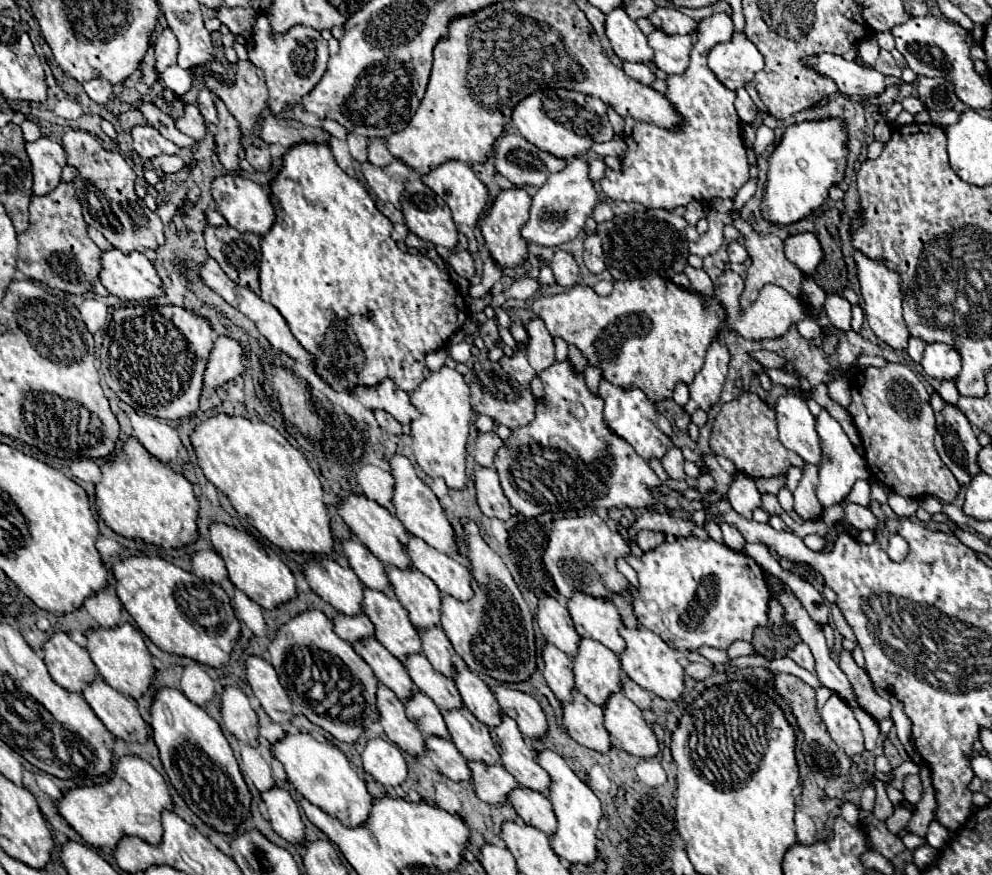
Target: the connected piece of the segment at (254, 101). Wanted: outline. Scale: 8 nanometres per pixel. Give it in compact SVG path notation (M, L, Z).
M239 61L235 65L233 85L227 85L213 75L205 75L205 85L227 105L231 115L237 119L243 139L249 139L249 135L255 133L259 115L267 107L269 99L263 71L251 63Z

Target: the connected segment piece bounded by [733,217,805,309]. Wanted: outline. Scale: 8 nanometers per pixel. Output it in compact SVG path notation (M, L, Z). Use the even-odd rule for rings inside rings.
M737 217L733 221L733 225L741 231L741 237L745 237L745 245L747 245L747 251L749 251L749 257L753 261L753 265L747 269L747 283L745 283L745 291L739 299L739 307L741 309L747 309L755 299L757 299L757 293L763 285L767 283L775 283L779 287L783 287L785 291L789 291L793 297L797 299L803 299L803 281L805 281L805 273L789 263L789 259L785 259L785 251L783 251L783 241L775 235L767 235L767 237L761 237L753 231L753 227L749 223L745 223L741 217Z

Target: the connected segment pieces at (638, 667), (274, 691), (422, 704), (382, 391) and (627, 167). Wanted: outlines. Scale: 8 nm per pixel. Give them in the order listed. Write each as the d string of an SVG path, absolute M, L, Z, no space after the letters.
M621 627L621 637L625 639L627 649L619 655L619 659L621 669L627 673L627 677L661 699L677 701L685 689L685 669L679 665L679 651L645 627L639 629Z
M249 657L247 659L247 679L249 679L249 685L255 697L261 701L265 713L275 723L289 723L295 717L287 691L281 687L271 663L267 663L261 657Z
M415 691L413 697L409 701L405 701L405 711L407 711L407 717L417 725L417 729L425 737L435 735L435 737L449 739L449 731L445 727L439 707L425 693Z
M383 379L377 387L357 387L349 393L367 409L383 409L403 425L409 425L413 419L419 417L419 411L413 407L409 393L397 389L391 379Z
M715 13L699 23L699 37L691 51L691 63L685 73L667 79L667 97L683 117L683 131L671 133L649 123L637 123L627 139L627 153L621 159L623 171L605 171L601 189L615 201L635 201L647 209L673 209L691 199L709 203L715 197L733 199L749 179L745 143L737 127L733 107L735 91L729 91L707 67L707 55L717 43L733 37L733 21L727 13Z

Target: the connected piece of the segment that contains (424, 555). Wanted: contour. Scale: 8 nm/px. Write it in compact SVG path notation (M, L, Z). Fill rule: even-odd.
M419 537L409 539L407 553L413 561L413 567L427 575L439 587L441 593L447 593L459 601L469 601L473 597L473 575L465 565L457 563L435 547L429 547Z

